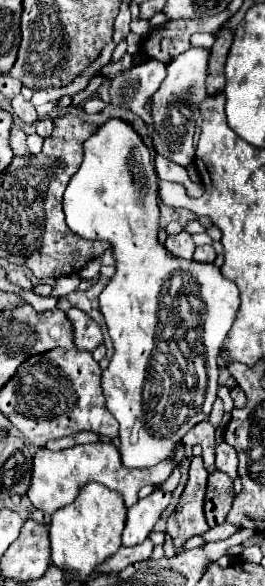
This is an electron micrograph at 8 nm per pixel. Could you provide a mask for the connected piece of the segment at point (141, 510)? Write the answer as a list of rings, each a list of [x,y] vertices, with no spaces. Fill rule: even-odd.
[[[155,489],[149,497],[139,499],[137,505],[127,509],[125,531],[123,531],[123,545],[139,545],[147,539],[153,525],[157,523],[163,509],[169,505],[171,493]]]

